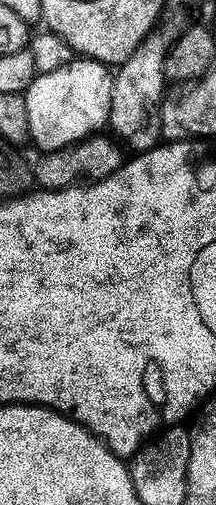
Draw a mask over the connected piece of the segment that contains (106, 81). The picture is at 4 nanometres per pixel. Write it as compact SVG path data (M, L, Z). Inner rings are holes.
M43 33L38 37L35 35L30 42L40 75L24 97L31 141L45 154L84 142L109 125L115 77L109 67L98 61L75 59L74 51L56 34ZM72 60L76 62L70 63Z

